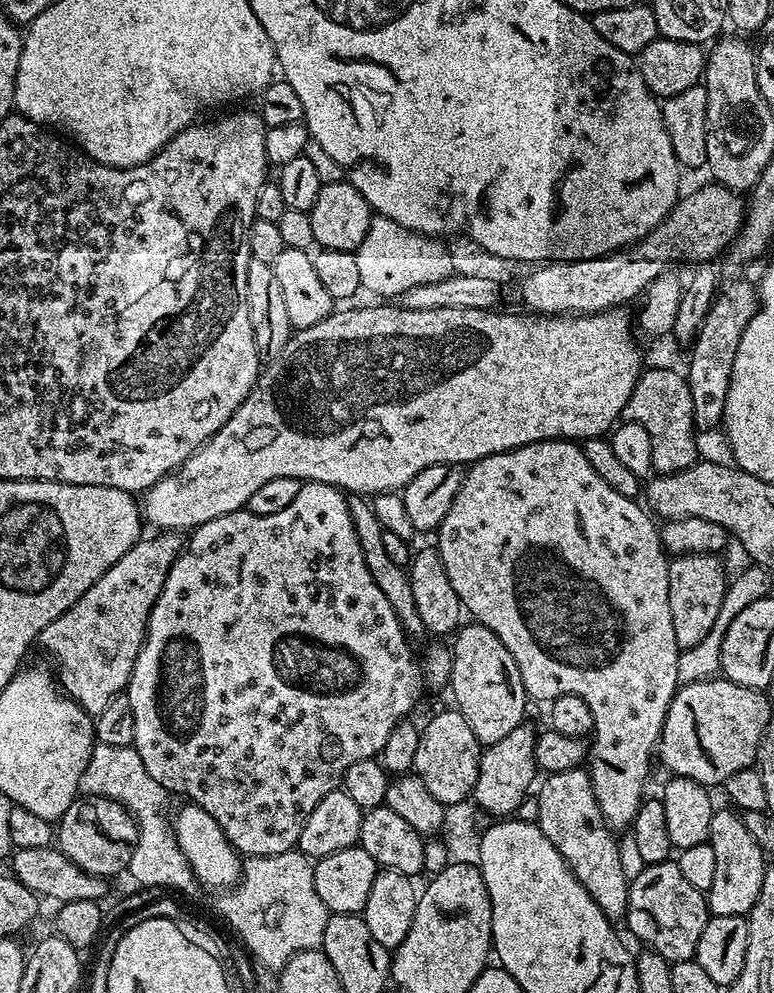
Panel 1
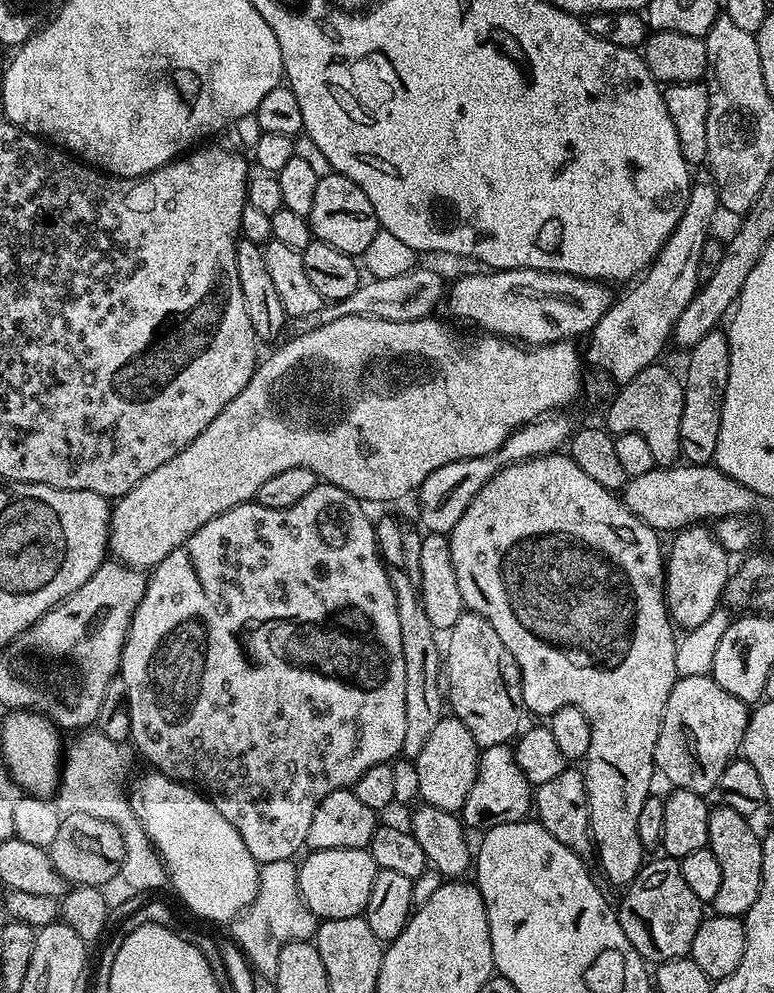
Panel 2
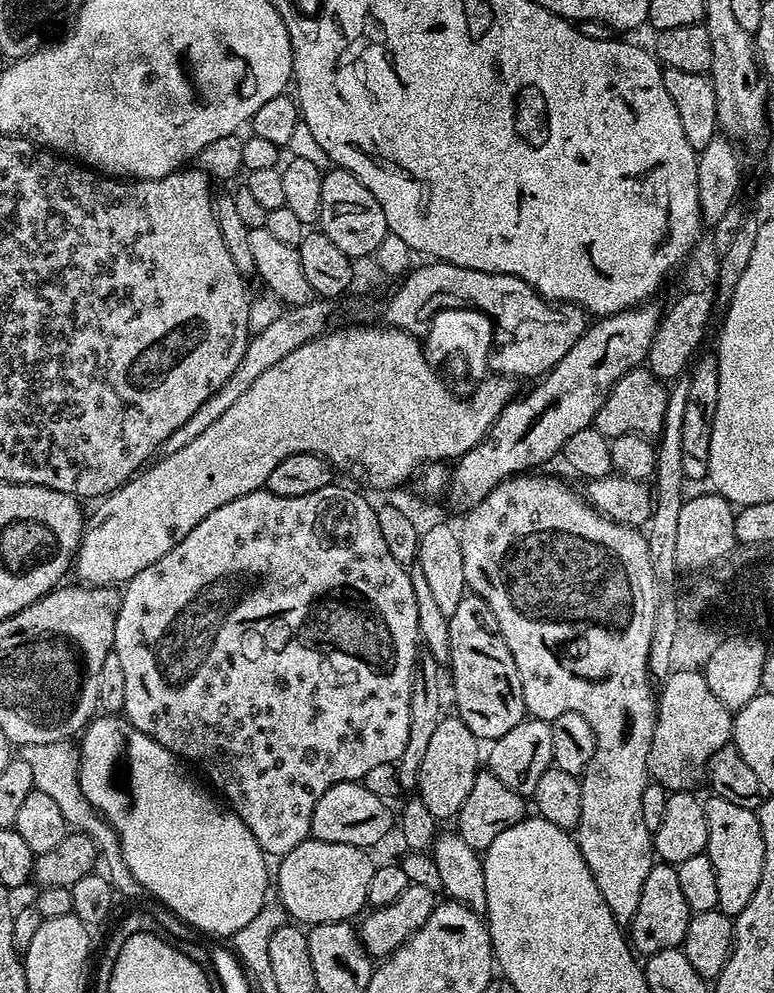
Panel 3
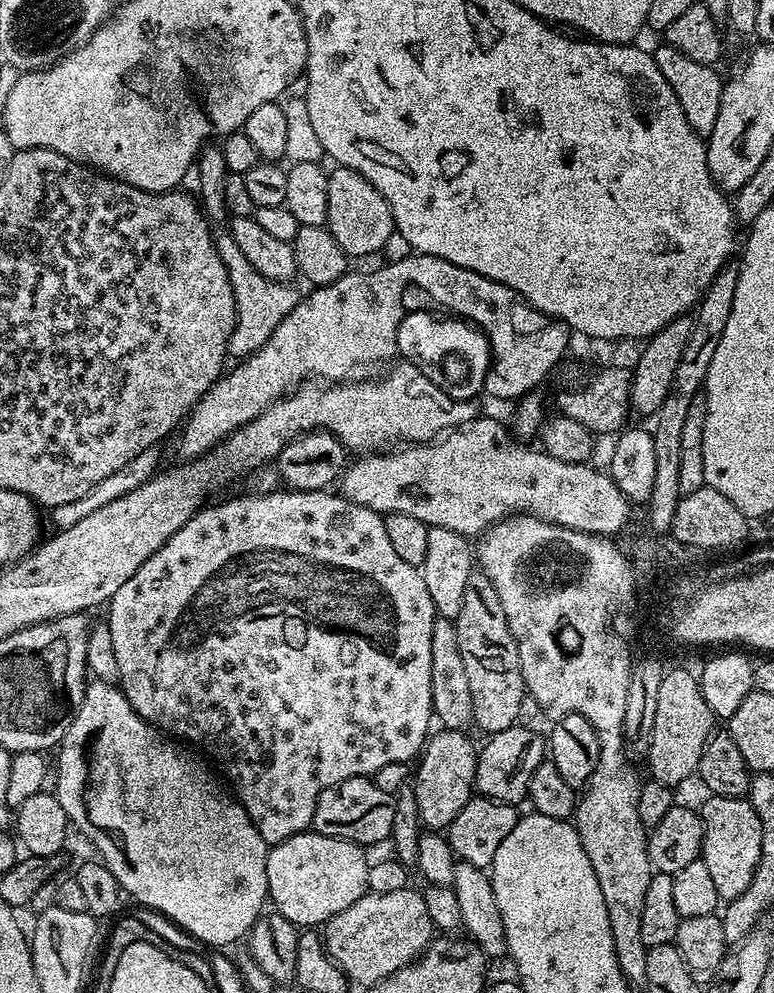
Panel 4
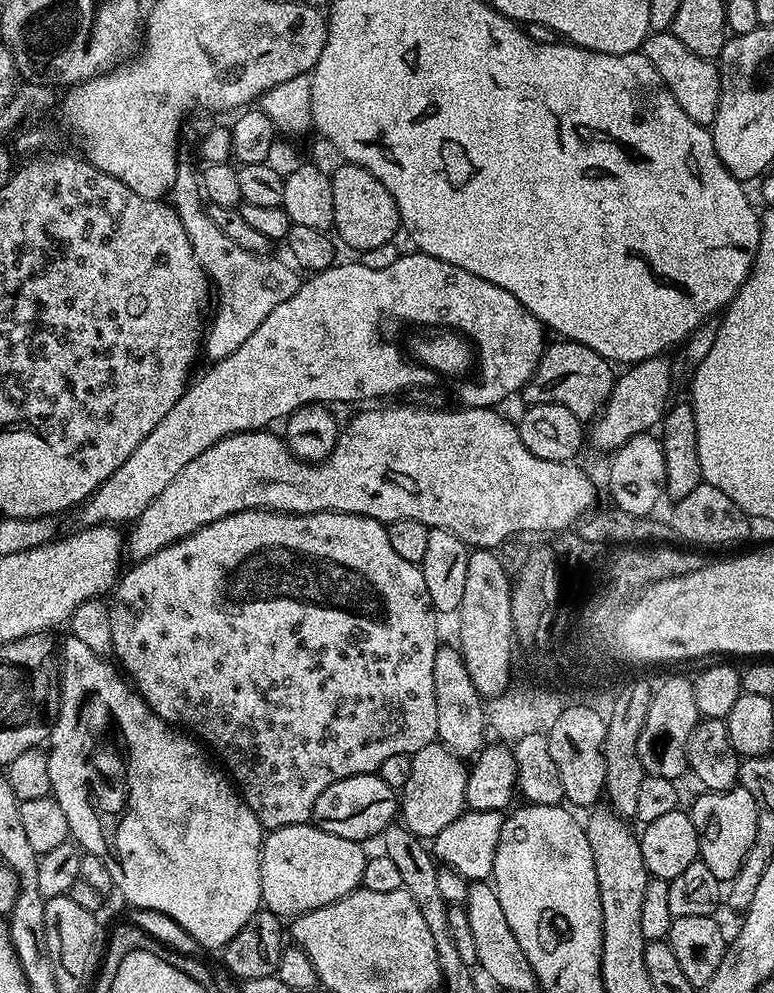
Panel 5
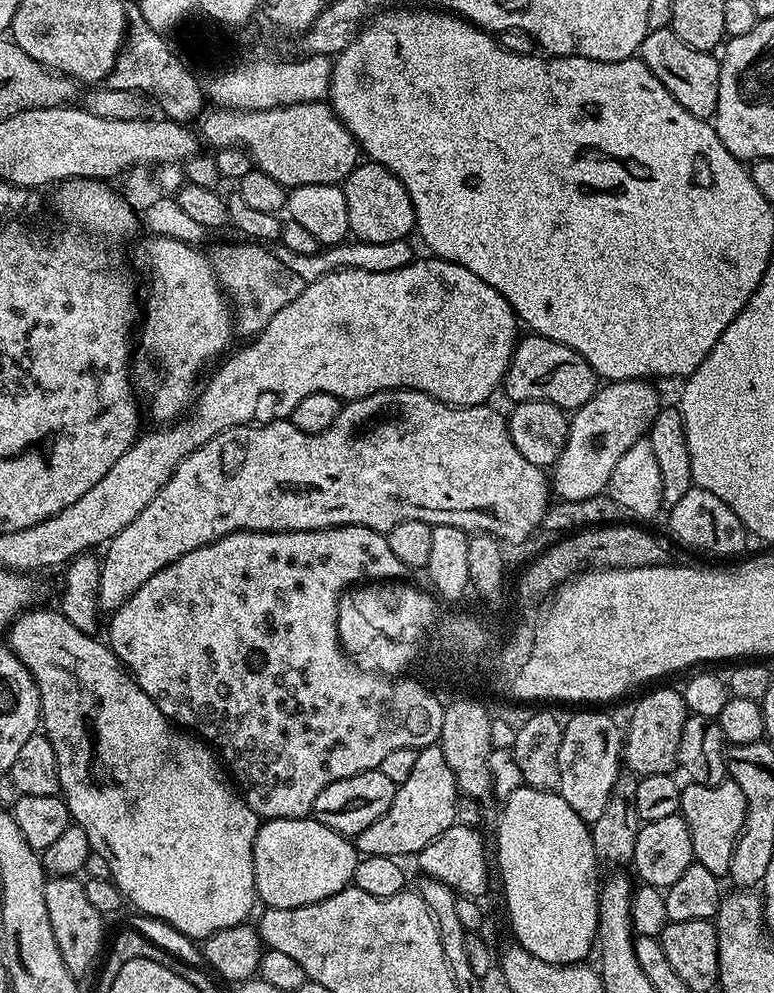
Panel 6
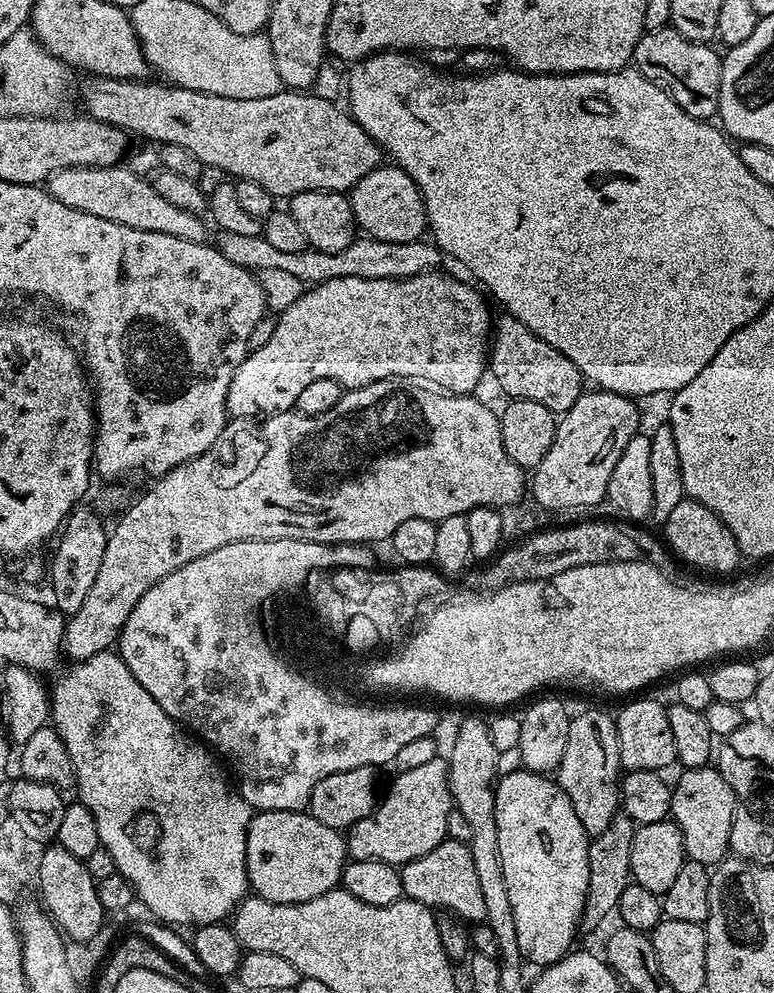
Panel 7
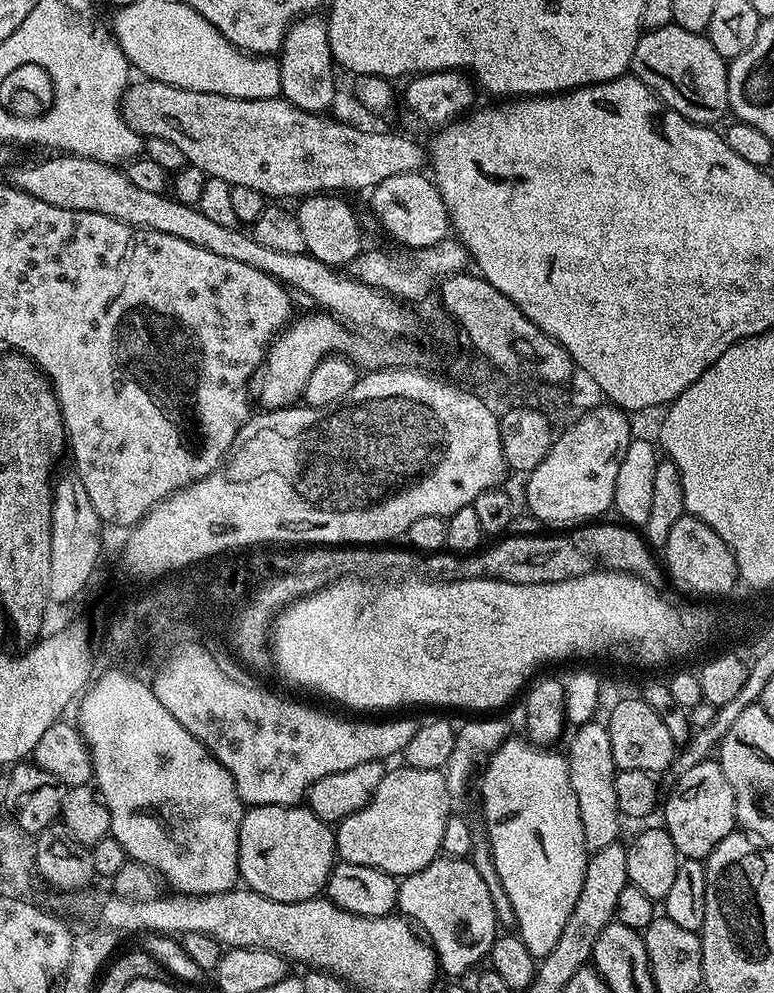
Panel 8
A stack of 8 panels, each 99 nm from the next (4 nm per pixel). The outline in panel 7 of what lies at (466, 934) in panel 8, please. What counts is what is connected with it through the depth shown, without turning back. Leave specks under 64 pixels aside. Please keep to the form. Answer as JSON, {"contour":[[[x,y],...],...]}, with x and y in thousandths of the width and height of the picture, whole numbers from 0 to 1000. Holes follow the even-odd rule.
{"contour":[[[576,844],[570,850],[561,852],[556,860],[545,860],[545,864],[535,864],[521,871],[517,883],[526,905],[545,908],[559,916],[572,916],[599,928],[624,927],[628,907],[623,905],[623,892],[618,889],[610,856],[605,850]]]}

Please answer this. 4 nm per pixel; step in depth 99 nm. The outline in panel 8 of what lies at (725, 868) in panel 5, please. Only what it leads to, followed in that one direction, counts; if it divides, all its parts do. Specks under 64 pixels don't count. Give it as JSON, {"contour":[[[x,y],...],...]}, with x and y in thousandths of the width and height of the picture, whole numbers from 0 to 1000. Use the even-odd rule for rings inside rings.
{"contour":[[[920,763],[880,778],[876,784],[879,787],[875,788],[868,803],[864,806],[862,803],[857,807],[858,826],[855,830],[862,834],[866,844],[871,844],[871,852],[879,857],[882,865],[908,867],[920,859],[922,852],[928,852],[928,848],[933,848],[933,844],[938,844],[952,833],[951,801],[948,796],[943,796],[943,788],[938,788],[938,779],[933,779],[929,768]]]}

